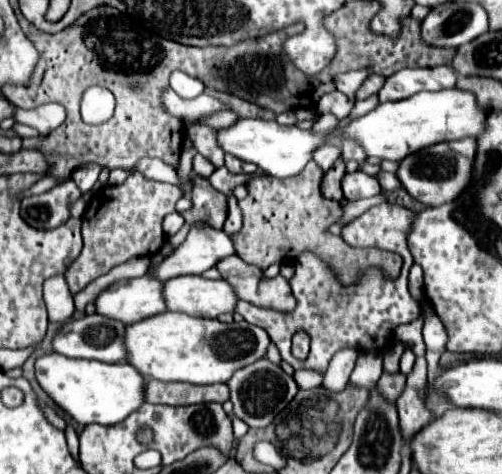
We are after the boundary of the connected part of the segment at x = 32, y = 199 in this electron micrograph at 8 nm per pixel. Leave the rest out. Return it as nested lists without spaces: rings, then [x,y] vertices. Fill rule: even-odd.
[[[68,180],[50,192],[24,198],[20,214],[32,228],[56,228],[70,218],[72,198],[80,196],[82,194],[76,184]]]

